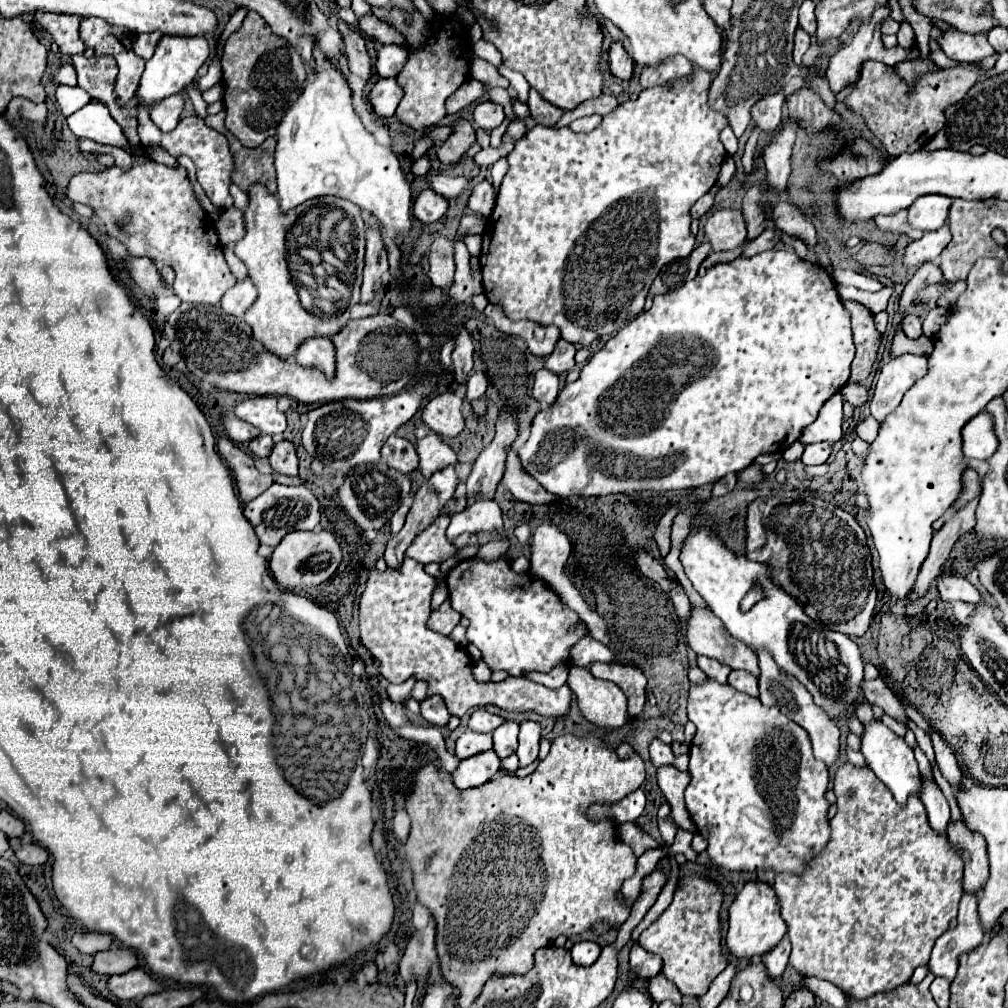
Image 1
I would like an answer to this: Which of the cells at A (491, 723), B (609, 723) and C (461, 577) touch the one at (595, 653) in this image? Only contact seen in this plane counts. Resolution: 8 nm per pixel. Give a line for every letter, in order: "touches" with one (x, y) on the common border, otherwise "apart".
A: apart
B: touches (578, 665)
C: touches (573, 645)

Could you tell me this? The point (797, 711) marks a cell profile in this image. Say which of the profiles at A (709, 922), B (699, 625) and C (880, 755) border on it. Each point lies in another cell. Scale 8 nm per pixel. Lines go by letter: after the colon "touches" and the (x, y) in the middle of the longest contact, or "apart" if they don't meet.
A: apart
B: touches (757, 663)
C: apart

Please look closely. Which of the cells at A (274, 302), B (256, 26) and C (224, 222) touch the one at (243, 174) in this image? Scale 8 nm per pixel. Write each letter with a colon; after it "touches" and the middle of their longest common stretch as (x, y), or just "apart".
A: touches (262, 185)
B: touches (238, 138)
C: apart

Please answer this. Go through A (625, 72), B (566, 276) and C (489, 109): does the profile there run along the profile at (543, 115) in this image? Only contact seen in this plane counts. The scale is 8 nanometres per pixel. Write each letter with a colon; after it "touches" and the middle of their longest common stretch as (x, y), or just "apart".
A: apart
B: touches (544, 125)
C: apart

